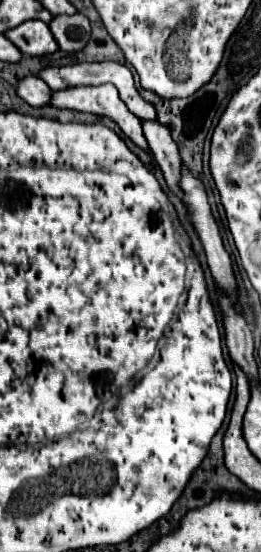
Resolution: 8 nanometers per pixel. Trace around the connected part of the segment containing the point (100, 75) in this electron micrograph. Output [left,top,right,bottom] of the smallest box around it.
[38,61,156,119]

